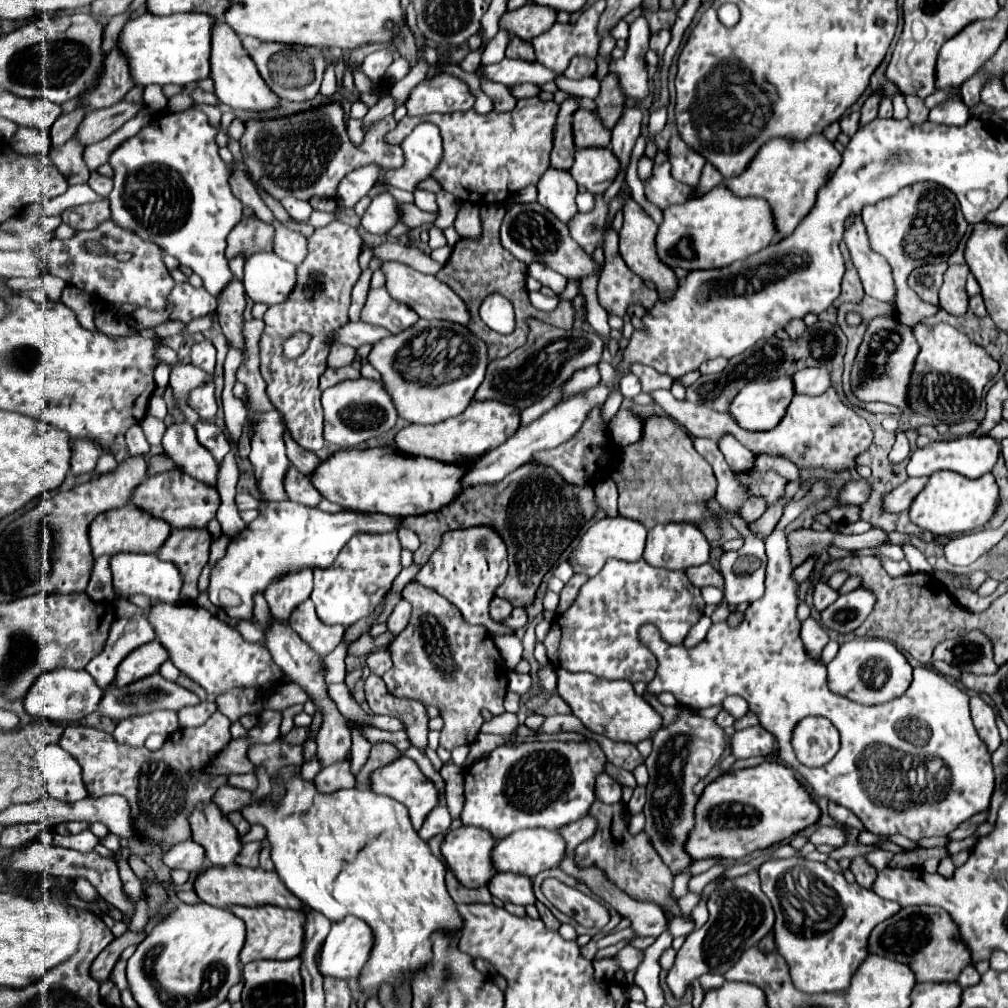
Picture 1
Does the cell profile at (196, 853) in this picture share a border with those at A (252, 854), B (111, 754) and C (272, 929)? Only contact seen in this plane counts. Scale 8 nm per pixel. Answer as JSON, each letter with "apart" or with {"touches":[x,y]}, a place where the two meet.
{"A":"apart","B":{"touches":[177,844]},"C":"apart"}

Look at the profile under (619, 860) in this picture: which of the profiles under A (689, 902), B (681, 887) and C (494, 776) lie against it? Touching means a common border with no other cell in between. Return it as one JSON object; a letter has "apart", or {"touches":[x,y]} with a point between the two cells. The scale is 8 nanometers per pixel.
{"A":{"touches":[679,908]},"B":{"touches":[670,889]},"C":{"touches":[589,806]}}

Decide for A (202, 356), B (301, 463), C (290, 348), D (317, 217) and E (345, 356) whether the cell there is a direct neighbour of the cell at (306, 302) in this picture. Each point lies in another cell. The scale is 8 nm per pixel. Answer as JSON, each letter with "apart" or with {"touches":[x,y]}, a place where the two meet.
{"A":"apart","B":{"touches":[297,442]},"C":{"touches":[283,350]},"D":{"touches":[327,224]},"E":{"touches":[329,354]}}

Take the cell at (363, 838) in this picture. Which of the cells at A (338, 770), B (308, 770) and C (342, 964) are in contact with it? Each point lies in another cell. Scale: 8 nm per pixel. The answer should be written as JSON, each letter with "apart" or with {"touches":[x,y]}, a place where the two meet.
{"A":{"touches":[333,792]},"B":{"touches":[301,776]},"C":{"touches":[371,933]}}

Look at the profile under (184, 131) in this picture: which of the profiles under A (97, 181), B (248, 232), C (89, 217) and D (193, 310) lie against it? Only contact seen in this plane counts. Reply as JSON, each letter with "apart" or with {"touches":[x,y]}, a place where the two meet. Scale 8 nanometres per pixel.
{"A":{"touches":[112,186]},"B":{"touches":[227,239]},"C":{"touches":[109,206]},"D":{"touches":[209,293]}}

